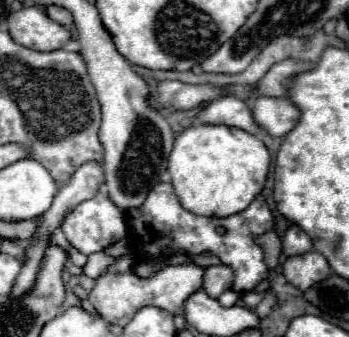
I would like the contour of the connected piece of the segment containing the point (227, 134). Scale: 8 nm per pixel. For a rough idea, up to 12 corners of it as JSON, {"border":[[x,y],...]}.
{"border":[[192,125],[168,157],[194,215],[242,213],[264,189],[266,145]]}

